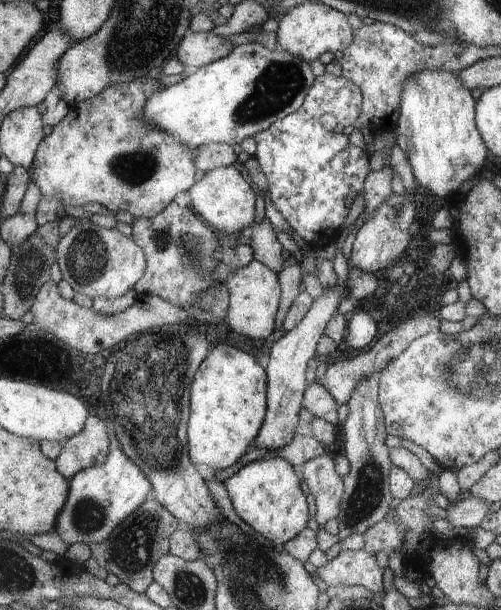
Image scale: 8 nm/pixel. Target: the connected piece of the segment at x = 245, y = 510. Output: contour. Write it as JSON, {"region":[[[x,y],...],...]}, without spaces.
{"region":[[[260,458],[238,470],[222,482],[228,491],[234,510],[246,524],[264,538],[282,548],[285,542],[296,538],[310,518],[308,500],[300,488],[302,480],[284,458]]]}

